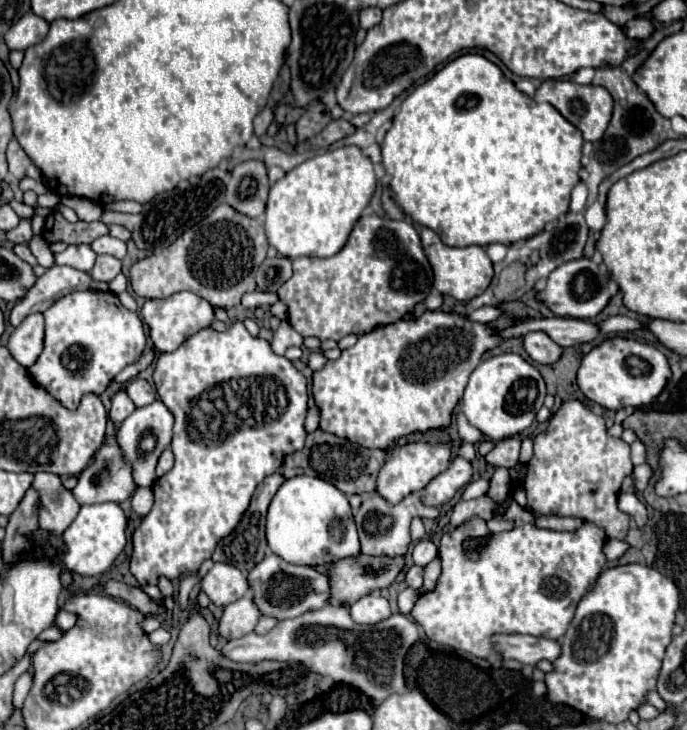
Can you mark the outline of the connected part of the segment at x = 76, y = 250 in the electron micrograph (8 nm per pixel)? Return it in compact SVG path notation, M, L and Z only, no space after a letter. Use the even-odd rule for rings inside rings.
M70 245L66 251L54 253L54 259L56 265L68 265L84 273L90 273L96 261L96 253L92 253L90 245Z

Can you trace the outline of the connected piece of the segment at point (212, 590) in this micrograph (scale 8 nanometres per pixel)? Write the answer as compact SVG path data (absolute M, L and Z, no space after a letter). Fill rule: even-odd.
M214 563L214 567L202 579L202 591L218 607L226 607L248 593L246 575L232 565Z

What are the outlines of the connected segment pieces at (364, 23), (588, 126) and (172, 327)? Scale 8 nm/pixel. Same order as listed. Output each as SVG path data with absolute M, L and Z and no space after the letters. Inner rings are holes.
M366 7L360 11L360 27L366 31L378 25L380 19L382 19L382 11L378 7Z
M548 79L544 81L536 95L534 95L536 103L550 103L552 107L556 107L560 111L560 115L570 121L574 127L578 127L582 131L582 137L586 141L598 141L602 137L602 133L606 131L610 117L612 117L612 97L604 87L594 87L594 85L578 85L572 83L570 79Z
M178 291L166 299L148 299L144 303L140 315L150 329L150 339L154 343L156 351L160 351L160 353L176 351L186 339L190 339L192 335L196 335L202 329L208 329L216 321L214 307L192 291Z

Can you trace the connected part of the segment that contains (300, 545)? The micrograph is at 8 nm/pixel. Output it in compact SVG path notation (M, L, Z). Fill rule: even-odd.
M298 475L286 479L274 495L266 517L266 539L272 553L294 565L330 565L360 555L360 541L350 503L324 479Z

